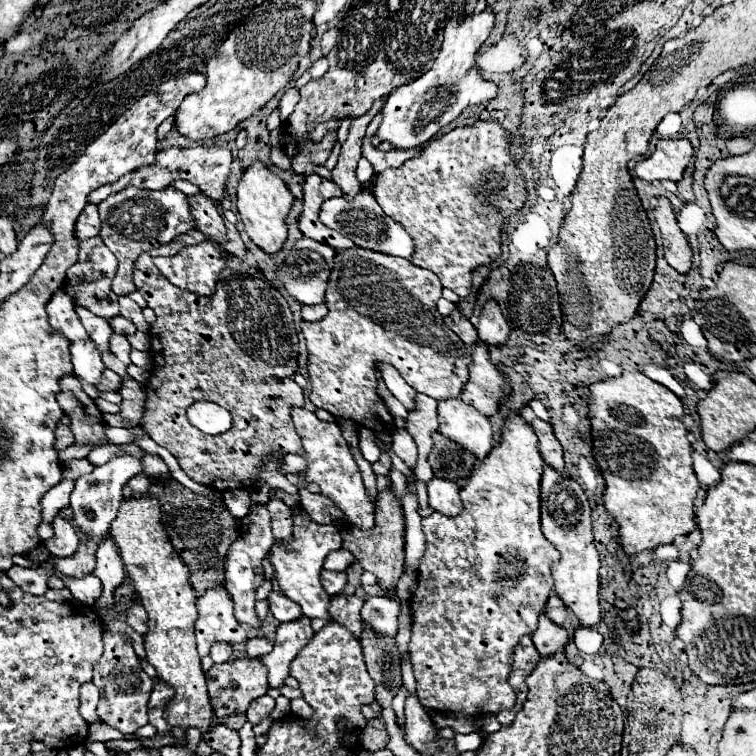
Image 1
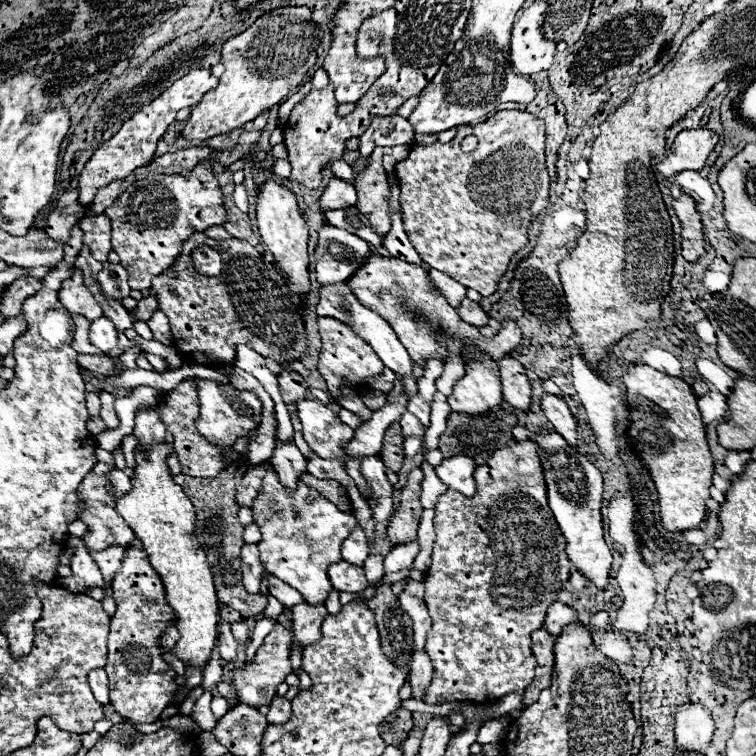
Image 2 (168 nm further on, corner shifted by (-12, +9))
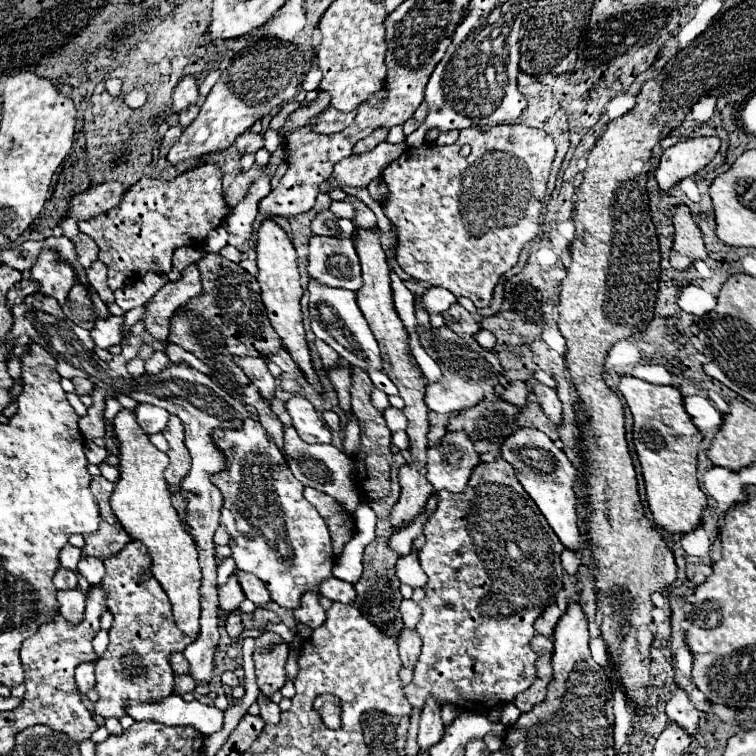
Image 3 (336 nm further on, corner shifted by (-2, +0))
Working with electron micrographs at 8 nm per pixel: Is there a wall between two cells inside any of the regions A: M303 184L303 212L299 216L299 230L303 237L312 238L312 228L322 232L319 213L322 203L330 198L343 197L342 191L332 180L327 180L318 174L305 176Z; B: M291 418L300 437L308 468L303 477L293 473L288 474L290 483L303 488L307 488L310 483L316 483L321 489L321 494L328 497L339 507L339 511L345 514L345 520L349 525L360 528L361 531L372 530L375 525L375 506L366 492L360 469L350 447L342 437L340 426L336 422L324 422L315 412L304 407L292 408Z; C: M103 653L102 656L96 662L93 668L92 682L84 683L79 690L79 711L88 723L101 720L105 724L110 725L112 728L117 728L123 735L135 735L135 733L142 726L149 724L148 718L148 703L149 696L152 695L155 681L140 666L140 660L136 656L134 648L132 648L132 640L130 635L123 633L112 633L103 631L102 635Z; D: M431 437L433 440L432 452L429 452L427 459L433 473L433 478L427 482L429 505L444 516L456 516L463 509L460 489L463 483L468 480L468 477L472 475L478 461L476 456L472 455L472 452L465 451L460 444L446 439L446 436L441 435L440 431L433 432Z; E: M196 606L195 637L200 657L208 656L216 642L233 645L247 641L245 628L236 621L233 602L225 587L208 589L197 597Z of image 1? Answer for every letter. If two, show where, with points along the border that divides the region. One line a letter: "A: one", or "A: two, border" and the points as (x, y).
A: one
B: one
C: two, border (92, 682), (99, 691), (96, 707), (99, 719)
D: two, border (433, 476), (451, 479), (461, 486)
E: one

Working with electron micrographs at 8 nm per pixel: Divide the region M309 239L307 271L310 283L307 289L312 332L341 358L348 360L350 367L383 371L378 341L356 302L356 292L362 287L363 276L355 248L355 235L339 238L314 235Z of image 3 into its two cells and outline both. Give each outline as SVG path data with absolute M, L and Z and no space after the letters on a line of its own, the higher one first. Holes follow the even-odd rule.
M314 235L309 239L309 278L356 293L362 287L363 276L355 235L339 238Z
M310 278L309 282L307 288L310 297L309 318L311 330L316 334L316 338L331 346L341 358L348 360L350 367L362 368L365 371L371 368L383 371L378 341L358 308L356 293L325 286L313 278Z

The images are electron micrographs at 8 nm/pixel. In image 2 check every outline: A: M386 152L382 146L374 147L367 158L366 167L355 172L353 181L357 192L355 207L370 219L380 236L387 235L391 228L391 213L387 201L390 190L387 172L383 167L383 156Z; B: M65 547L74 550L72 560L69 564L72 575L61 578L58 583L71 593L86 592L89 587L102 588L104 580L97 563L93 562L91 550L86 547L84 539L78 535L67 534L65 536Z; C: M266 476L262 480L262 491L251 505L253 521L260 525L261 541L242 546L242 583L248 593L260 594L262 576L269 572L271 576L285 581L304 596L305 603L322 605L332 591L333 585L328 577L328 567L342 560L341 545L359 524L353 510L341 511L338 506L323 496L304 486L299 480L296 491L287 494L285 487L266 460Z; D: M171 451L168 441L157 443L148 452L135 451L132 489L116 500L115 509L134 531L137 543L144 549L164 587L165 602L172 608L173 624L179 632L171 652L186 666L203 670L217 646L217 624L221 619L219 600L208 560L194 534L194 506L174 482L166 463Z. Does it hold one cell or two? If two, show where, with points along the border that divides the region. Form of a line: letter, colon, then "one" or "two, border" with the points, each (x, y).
A: one
B: one
C: two, border (258, 544), (259, 558), (266, 571)
D: one

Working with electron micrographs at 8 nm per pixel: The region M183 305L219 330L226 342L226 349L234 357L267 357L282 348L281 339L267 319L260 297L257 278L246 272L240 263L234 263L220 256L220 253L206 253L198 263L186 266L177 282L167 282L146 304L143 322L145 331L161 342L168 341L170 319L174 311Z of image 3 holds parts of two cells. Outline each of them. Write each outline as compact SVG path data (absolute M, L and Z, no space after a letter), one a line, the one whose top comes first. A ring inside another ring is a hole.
M206 253L197 263L200 269L203 291L200 296L185 303L185 309L195 313L206 324L219 330L226 342L226 349L234 357L267 357L282 348L281 339L267 319L260 297L257 278L246 272L240 263L234 263L220 256L220 253Z
M197 264L186 266L177 282L167 282L146 304L143 322L145 331L161 342L168 341L170 319L180 305L200 296L203 291L200 269Z

